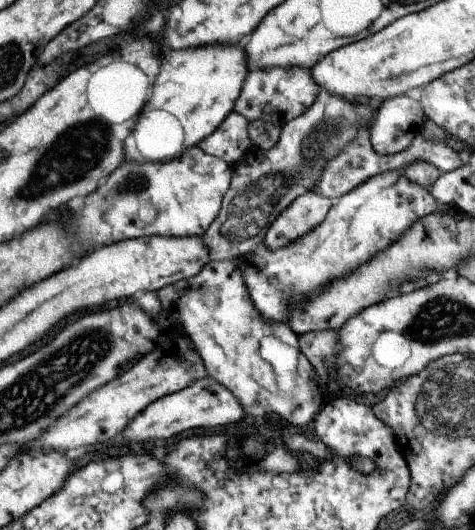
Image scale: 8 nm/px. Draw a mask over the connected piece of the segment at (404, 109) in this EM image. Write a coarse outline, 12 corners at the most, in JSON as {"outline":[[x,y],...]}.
{"outline":[[419,101],[376,104],[373,152],[403,152],[426,119]]}

